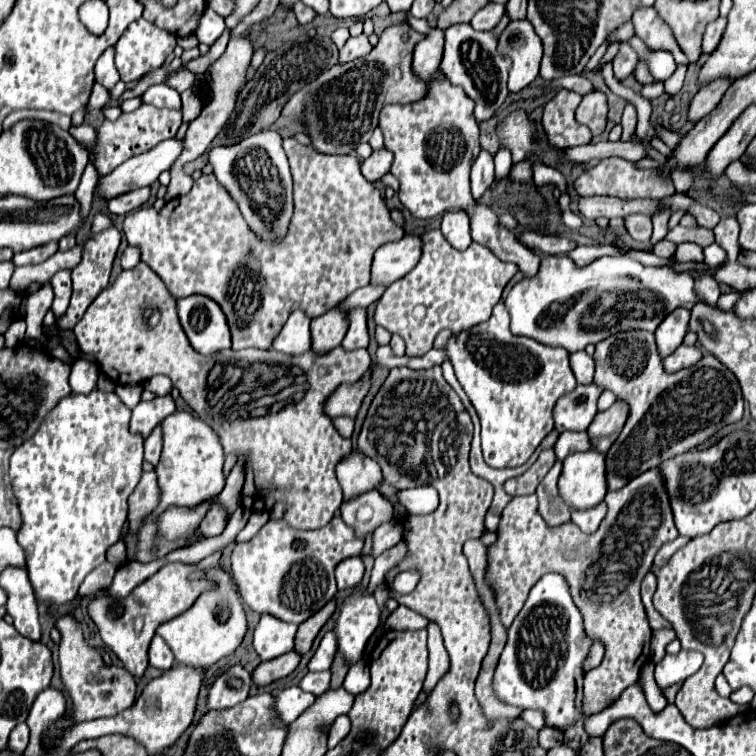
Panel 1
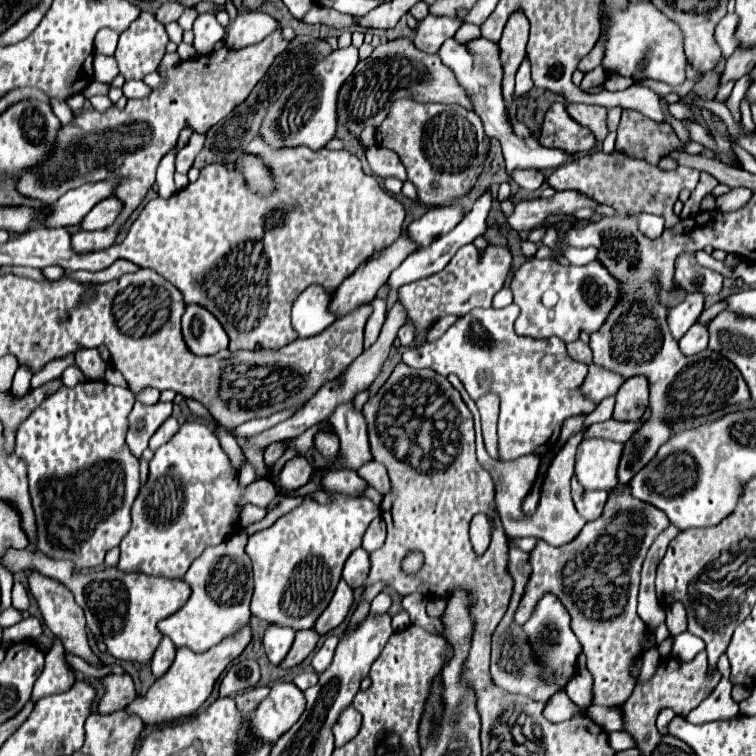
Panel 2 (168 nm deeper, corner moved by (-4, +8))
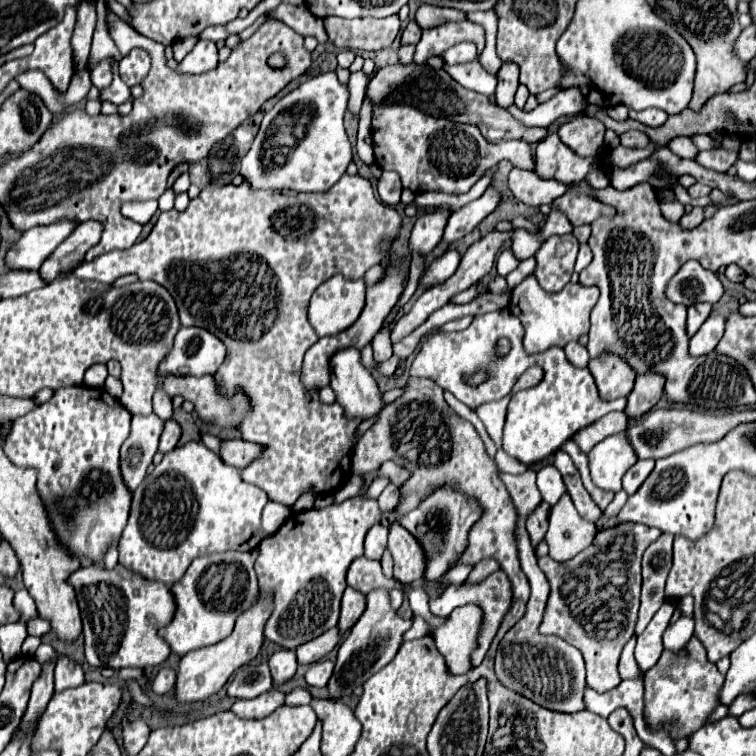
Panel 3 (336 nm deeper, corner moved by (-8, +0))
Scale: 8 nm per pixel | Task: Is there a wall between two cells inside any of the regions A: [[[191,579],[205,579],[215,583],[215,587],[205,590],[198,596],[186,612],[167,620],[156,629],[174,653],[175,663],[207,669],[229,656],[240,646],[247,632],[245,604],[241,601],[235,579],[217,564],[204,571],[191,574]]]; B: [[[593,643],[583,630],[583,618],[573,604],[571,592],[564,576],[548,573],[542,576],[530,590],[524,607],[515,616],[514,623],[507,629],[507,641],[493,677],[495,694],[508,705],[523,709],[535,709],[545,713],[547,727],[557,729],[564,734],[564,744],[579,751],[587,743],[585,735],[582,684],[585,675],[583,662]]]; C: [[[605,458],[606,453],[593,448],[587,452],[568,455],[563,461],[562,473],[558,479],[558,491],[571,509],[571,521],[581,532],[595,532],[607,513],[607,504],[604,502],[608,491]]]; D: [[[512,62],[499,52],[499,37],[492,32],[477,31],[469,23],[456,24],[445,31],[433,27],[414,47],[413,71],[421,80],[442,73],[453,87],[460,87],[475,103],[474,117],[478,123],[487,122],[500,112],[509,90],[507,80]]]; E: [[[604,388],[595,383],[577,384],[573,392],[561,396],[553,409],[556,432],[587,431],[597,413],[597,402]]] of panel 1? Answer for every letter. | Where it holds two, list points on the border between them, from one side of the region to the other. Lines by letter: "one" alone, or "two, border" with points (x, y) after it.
A: one
B: one
C: two, border (603, 502), (585, 509), (571, 509)
D: two, border (445, 31), (442, 51), (439, 71)
E: one

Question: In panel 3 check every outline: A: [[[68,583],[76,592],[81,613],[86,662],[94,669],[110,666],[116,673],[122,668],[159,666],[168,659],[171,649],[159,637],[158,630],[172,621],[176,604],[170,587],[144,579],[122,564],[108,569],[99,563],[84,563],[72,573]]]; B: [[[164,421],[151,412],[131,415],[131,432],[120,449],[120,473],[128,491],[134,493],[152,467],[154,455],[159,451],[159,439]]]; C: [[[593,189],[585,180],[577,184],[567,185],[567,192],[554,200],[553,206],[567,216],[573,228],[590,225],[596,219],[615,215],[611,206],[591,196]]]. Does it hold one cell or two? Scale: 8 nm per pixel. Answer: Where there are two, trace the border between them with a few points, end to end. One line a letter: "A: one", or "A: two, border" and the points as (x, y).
A: one
B: one
C: one

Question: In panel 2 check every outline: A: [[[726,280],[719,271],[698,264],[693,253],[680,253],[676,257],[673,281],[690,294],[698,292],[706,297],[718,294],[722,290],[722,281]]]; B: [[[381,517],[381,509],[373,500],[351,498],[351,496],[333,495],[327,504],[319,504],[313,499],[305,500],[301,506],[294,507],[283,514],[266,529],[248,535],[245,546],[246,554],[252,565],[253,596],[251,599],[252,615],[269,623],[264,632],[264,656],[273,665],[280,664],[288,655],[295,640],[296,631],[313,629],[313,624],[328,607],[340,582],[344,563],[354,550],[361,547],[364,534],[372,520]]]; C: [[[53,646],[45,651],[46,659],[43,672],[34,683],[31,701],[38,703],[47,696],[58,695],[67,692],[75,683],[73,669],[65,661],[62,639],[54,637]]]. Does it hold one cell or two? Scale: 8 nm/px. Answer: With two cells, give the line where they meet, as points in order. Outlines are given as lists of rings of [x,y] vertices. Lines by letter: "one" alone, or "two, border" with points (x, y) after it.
A: one
B: two, border (269, 624), (277, 623), (289, 626), (295, 631)
C: one

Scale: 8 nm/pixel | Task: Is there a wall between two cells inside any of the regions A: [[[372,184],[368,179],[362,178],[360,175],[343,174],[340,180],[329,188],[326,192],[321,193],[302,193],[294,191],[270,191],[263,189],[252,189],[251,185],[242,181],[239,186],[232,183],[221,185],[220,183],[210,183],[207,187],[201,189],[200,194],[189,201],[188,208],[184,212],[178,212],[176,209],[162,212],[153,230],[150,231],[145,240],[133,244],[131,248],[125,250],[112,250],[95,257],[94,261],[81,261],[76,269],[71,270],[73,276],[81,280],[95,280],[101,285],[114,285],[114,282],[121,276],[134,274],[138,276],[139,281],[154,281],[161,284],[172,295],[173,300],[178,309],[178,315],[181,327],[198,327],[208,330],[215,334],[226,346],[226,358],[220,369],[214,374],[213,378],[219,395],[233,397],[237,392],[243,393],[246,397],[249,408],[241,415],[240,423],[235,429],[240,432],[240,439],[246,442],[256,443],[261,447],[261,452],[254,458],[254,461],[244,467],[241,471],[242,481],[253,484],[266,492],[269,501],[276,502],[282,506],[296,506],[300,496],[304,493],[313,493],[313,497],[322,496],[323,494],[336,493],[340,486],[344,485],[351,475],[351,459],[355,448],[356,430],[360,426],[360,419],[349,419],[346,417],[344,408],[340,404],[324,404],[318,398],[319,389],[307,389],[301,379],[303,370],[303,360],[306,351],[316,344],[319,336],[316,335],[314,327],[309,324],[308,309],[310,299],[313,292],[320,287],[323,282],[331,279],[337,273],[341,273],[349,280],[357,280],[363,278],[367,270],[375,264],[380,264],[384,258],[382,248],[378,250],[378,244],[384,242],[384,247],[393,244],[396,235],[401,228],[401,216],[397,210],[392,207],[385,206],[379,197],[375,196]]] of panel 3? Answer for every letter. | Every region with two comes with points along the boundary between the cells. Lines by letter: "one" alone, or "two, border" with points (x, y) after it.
A: one

